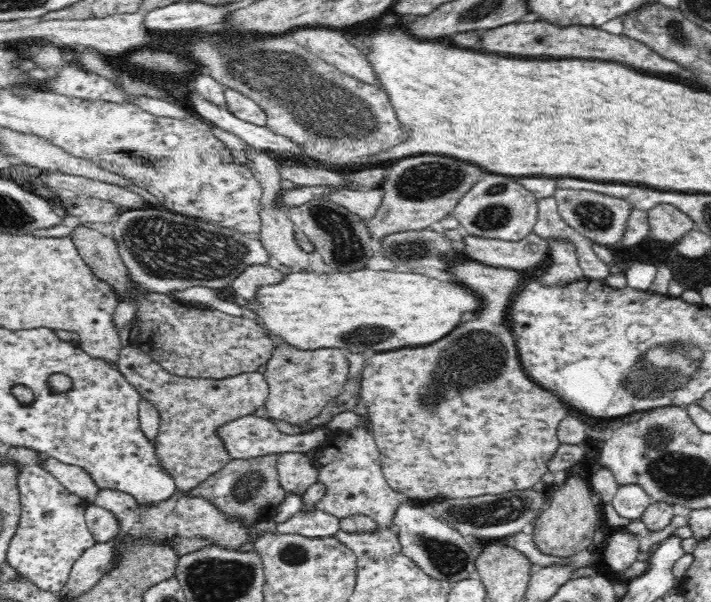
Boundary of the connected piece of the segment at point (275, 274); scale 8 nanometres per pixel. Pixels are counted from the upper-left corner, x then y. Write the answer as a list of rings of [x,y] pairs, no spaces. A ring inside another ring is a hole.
[[[270,265],[250,266],[240,276],[236,276],[231,284],[232,290],[237,294],[239,300],[245,302],[254,302],[258,296],[258,290],[262,286],[272,286],[272,284],[280,284],[284,280],[284,274],[278,269],[270,267]]]

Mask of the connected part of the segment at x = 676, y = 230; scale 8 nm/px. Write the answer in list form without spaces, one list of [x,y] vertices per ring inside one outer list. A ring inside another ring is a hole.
[[[656,204],[648,210],[648,224],[650,236],[664,242],[677,241],[686,232],[694,230],[694,222],[678,208],[672,208],[672,204]]]

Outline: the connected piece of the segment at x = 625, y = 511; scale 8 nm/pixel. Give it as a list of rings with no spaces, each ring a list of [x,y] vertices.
[[[619,484],[612,505],[624,518],[641,518],[646,507],[654,503],[638,484]]]

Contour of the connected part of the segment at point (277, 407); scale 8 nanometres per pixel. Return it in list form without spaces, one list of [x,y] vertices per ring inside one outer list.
[[[290,343],[275,347],[263,376],[269,389],[265,408],[270,418],[286,421],[294,427],[313,431],[309,423],[314,421],[323,408],[338,397],[348,382],[349,366],[344,349],[317,348],[302,350]]]

